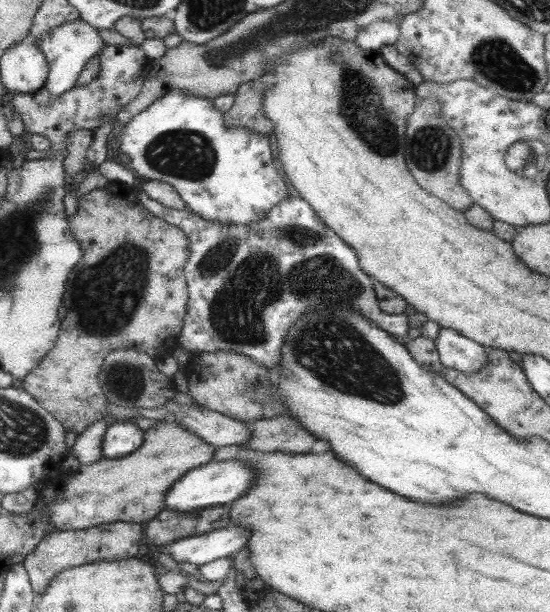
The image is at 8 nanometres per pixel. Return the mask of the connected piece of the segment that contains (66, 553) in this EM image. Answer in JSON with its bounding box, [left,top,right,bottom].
[23,523,145,596]

